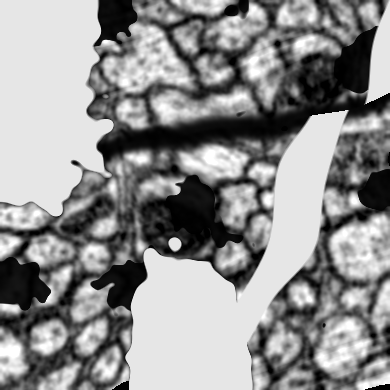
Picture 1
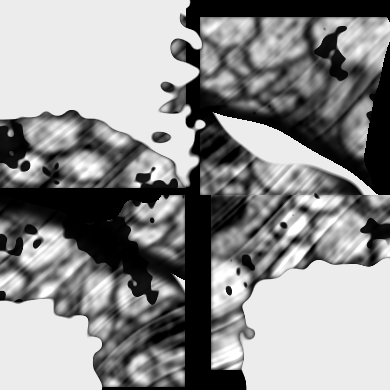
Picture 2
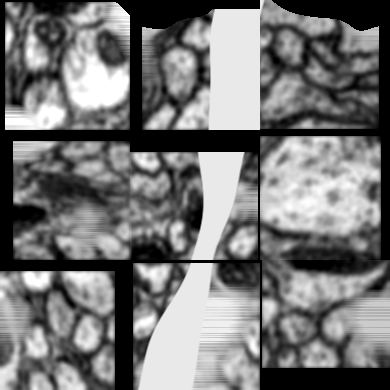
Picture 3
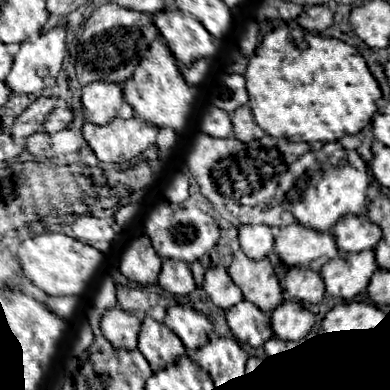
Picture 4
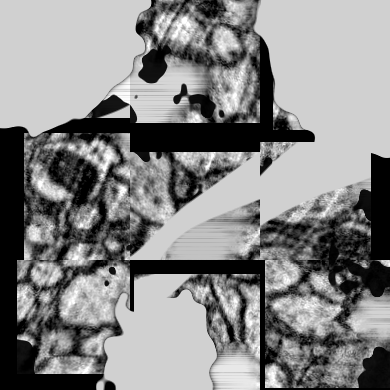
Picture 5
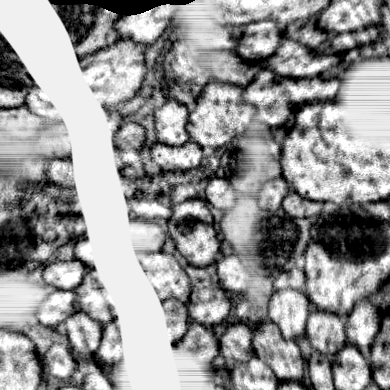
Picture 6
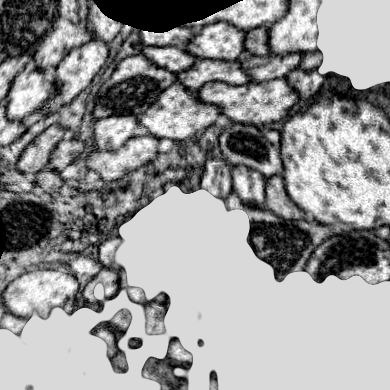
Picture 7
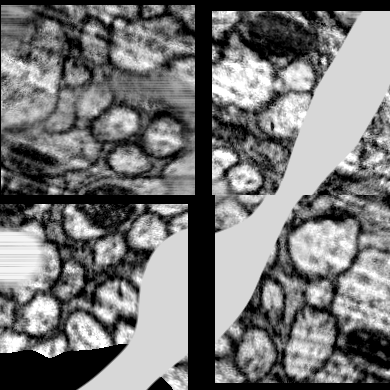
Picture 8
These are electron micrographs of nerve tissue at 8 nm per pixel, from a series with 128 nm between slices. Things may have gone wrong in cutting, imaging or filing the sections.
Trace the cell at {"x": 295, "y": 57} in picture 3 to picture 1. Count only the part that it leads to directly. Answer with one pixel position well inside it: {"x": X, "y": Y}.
{"x": 236, "y": 31}

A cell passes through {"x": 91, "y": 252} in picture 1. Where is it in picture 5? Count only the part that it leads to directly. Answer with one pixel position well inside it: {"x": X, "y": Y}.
{"x": 226, "y": 42}

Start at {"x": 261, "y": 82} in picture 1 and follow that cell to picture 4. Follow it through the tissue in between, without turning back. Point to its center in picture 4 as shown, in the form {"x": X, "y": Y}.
{"x": 184, "y": 34}

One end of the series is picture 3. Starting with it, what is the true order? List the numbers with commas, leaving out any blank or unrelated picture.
3, 6, 2, 7, 4, 5, 8, 1

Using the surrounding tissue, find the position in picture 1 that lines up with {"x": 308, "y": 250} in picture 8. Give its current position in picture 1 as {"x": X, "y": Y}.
{"x": 363, "y": 256}

